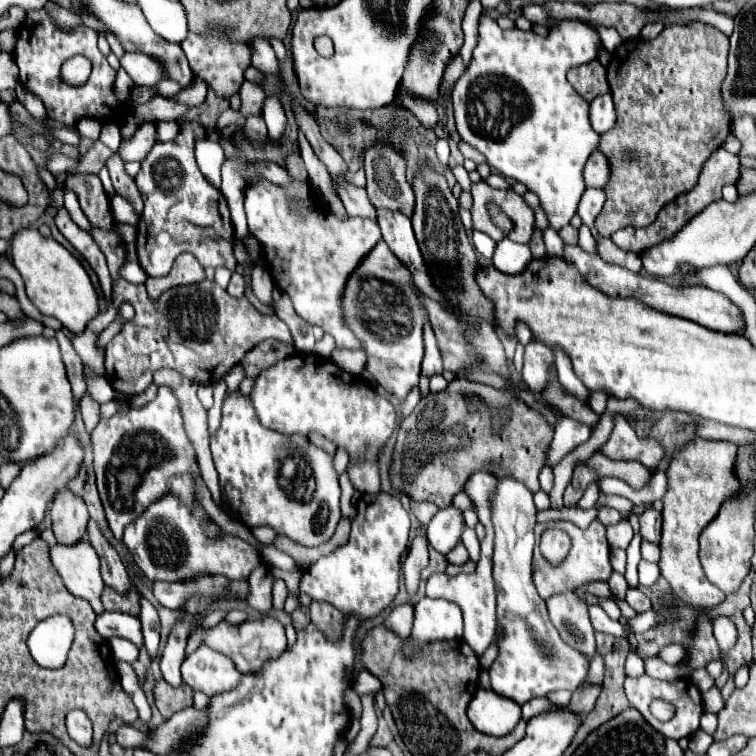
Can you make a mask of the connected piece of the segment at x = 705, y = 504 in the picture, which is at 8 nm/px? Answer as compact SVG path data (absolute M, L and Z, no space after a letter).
M696 439L694 443L690 443L682 453L678 453L670 467L668 467L668 493L664 497L664 525L662 525L662 541L660 541L660 573L662 577L668 581L672 593L676 599L680 599L686 605L692 605L696 609L712 609L716 605L720 605L726 595L714 587L706 575L704 569L700 565L698 559L698 535L702 533L702 529L716 517L720 503L726 497L736 495L738 491L742 491L742 485L738 483L738 479L732 473L734 467L734 459L736 459L736 445L730 441L712 441L712 439Z

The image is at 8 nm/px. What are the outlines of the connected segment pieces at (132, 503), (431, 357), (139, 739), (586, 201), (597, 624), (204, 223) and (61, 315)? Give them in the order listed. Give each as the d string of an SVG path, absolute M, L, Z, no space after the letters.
M168 387L158 389L158 397L142 409L128 409L110 419L102 419L92 431L94 473L102 505L116 539L122 539L124 525L162 493L178 493L182 501L194 501L194 477L198 471L196 453L186 437L178 401Z
M430 323L424 325L424 361L422 361L422 373L420 373L420 389L422 397L428 393L428 377L434 373L442 373L442 357L432 333Z
M127 724L122 725L116 731L116 742L123 748L139 748L145 744L149 738L147 732L142 732Z
M586 189L584 195L582 195L582 199L580 199L580 203L578 203L578 211L576 213L592 229L594 237L598 235L596 229L594 229L594 221L596 215L600 213L602 205L604 205L604 193L602 193L602 189Z
M590 605L588 611L590 611L590 619L592 619L592 625L594 625L596 631L610 633L610 635L618 635L618 637L626 633L626 629L618 621L610 619L608 613L600 605Z
M188 121L174 141L156 143L142 161L136 185L144 199L144 211L138 221L138 257L150 277L170 273L180 253L192 253L202 267L236 269L234 229L224 195L208 183L194 159L194 137L206 135L198 121Z
M20 229L10 237L10 255L20 271L28 299L42 315L56 317L74 333L80 333L98 313L98 295L80 261L52 237L42 237L38 229Z

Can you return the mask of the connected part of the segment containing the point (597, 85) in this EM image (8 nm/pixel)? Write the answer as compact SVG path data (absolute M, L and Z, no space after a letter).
M590 63L570 69L568 81L586 101L592 101L598 93L606 93L608 89L604 67L600 67L600 63Z

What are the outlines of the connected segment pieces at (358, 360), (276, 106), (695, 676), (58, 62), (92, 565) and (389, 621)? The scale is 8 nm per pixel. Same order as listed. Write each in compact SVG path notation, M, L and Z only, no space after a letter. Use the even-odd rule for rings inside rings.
M334 349L330 355L332 363L338 365L342 371L360 375L360 371L364 369L366 363L366 351L358 349L358 351L346 351L346 349Z
M270 95L266 101L264 101L264 113L262 113L266 125L268 125L268 135L270 135L270 141L278 141L286 129L286 111L282 107L282 101L280 101L280 95Z
M698 669L692 673L692 683L696 683L698 691L708 691L714 685L714 679L706 673L706 669Z
M44 19L24 31L20 31L14 61L20 67L20 83L42 99L48 119L62 123L64 127L74 127L76 121L84 115L98 119L116 119L122 115L120 101L114 95L114 77L116 71L108 65L106 57L96 47L96 31L88 27L76 27L72 33L56 27L52 19ZM74 55L86 55L92 61L92 75L84 85L68 85L62 81L62 65Z
M84 539L74 545L54 545L50 547L50 559L68 591L88 599L94 613L102 613L104 607L100 603L100 593L104 581L94 547Z
M412 603L394 607L394 611L386 617L384 627L394 629L394 633L396 633L398 637L408 637L408 635L410 635L412 617L414 617L414 605L412 605Z

